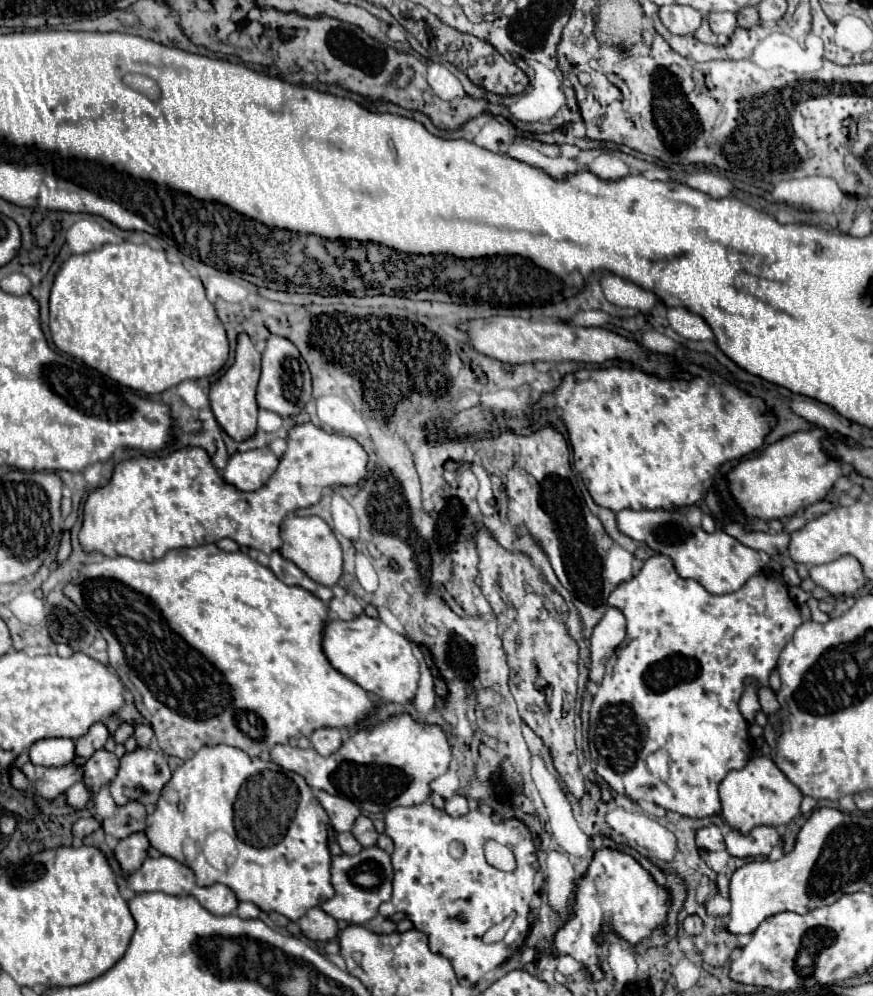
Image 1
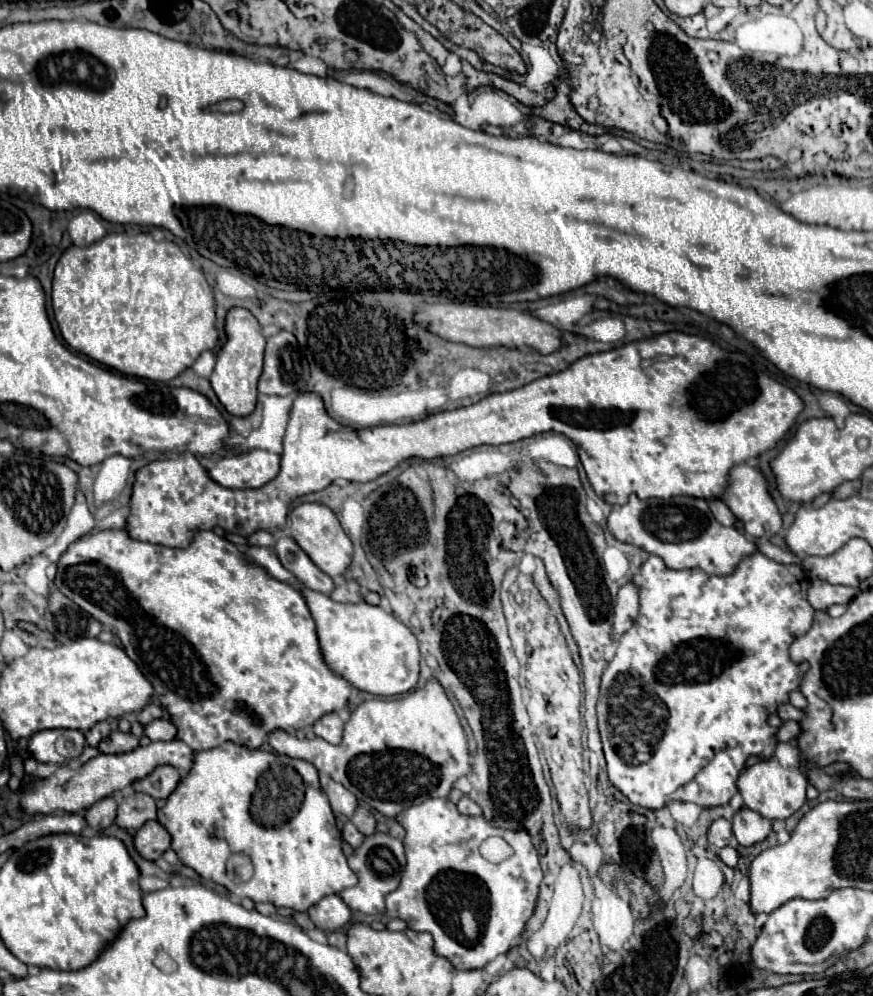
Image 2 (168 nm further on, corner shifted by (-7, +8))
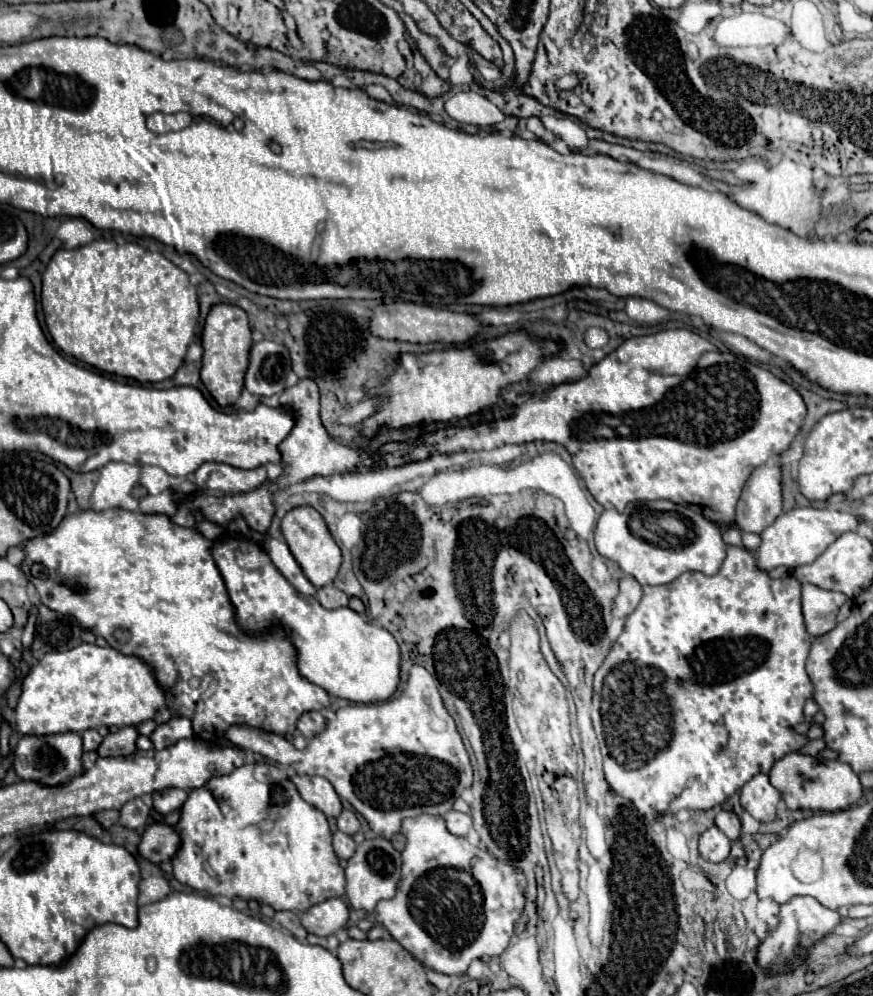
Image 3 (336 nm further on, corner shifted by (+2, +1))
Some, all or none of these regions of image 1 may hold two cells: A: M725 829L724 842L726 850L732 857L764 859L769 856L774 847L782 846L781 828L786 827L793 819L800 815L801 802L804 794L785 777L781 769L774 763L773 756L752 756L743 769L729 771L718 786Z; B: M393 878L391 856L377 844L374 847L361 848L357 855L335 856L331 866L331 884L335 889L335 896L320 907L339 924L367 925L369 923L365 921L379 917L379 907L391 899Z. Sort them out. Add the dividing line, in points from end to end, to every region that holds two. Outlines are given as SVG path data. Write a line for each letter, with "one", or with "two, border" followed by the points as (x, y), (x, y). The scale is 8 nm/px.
A: two, border (727, 829), (732, 827), (745, 833), (761, 824), (775, 826), (779, 829)
B: one

